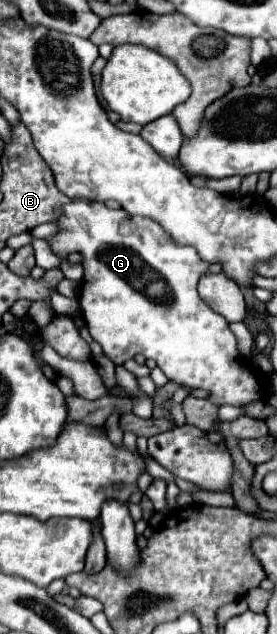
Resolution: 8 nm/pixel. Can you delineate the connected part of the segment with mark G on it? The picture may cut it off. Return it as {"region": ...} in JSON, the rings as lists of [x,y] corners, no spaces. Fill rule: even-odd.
{"region":[[[74,198],[72,202],[68,202],[64,208],[62,208],[62,216],[56,220],[58,226],[60,226],[60,232],[52,238],[48,238],[52,250],[62,258],[70,252],[80,252],[84,256],[82,264],[84,264],[84,282],[82,282],[82,292],[80,292],[80,308],[82,308],[82,314],[84,314],[84,320],[86,320],[86,326],[90,330],[90,336],[102,346],[104,354],[114,362],[114,364],[124,364],[126,360],[134,358],[136,354],[144,354],[146,358],[152,358],[156,360],[158,368],[162,368],[162,372],[176,384],[180,386],[186,386],[186,388],[204,388],[208,392],[212,392],[210,400],[214,400],[218,406],[220,404],[234,404],[234,406],[244,406],[248,402],[254,402],[254,400],[260,400],[260,378],[256,378],[256,374],[252,370],[248,370],[242,362],[240,362],[240,354],[238,354],[238,348],[236,348],[236,338],[234,334],[230,332],[228,328],[228,322],[216,314],[214,310],[210,310],[198,296],[196,292],[196,286],[198,286],[198,280],[202,274],[206,274],[208,270],[208,262],[204,262],[196,248],[194,246],[186,246],[186,244],[176,244],[172,240],[172,236],[168,232],[162,230],[162,226],[158,226],[158,222],[150,220],[150,218],[144,218],[144,216],[130,216],[126,214],[126,210],[110,210],[106,208],[102,202],[94,202],[94,200],[84,200],[84,198]]]}

